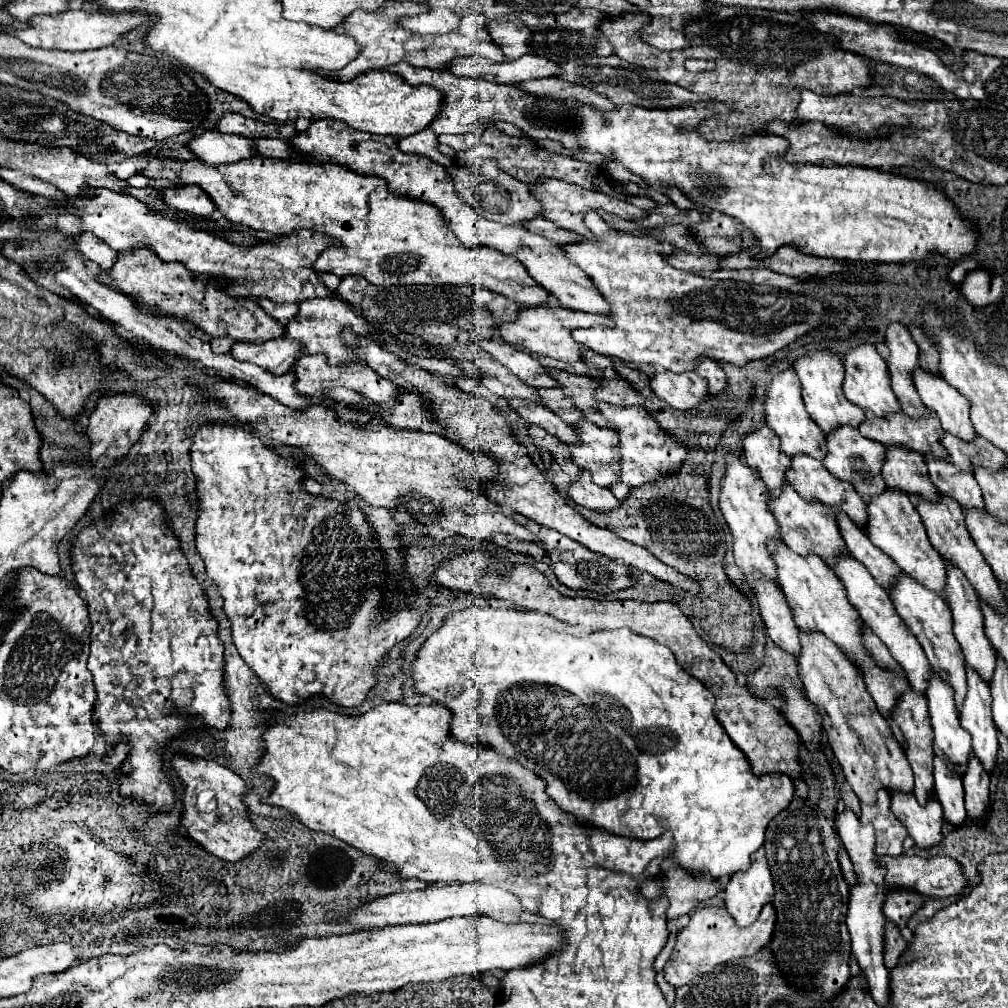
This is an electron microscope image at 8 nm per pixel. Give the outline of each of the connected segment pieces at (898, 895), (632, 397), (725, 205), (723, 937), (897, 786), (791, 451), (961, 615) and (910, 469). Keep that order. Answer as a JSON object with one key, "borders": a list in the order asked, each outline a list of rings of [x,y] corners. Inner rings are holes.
{"borders":[[[[886,890],[886,904],[884,904],[884,916],[892,922],[896,922],[900,928],[906,928],[908,918],[920,908],[924,902],[922,896],[914,892],[898,892],[898,890]]],[[[610,372],[604,374],[602,388],[598,388],[594,392],[594,398],[600,400],[600,402],[606,402],[606,404],[620,406],[620,408],[630,408],[630,406],[642,406],[644,404],[642,396],[634,390],[632,384],[628,384],[620,376],[618,376],[618,380],[612,378]]],[[[698,102],[688,108],[670,110],[648,110],[632,104],[618,106],[614,112],[604,112],[594,106],[578,104],[578,134],[580,142],[588,152],[614,154],[616,164],[626,166],[630,172],[642,176],[652,188],[676,186],[682,190],[696,206],[708,206],[720,210],[754,232],[758,238],[758,248],[774,254],[780,246],[794,246],[806,254],[844,258],[866,264],[904,264],[920,262],[926,254],[940,254],[950,260],[958,260],[974,252],[978,244],[978,234],[970,232],[970,224],[958,216],[958,208],[950,204],[944,192],[928,186],[920,180],[902,178],[890,172],[880,172],[876,168],[862,166],[818,166],[818,164],[790,164],[784,160],[788,144],[782,136],[756,134],[744,136],[730,142],[708,142],[700,138],[698,126],[702,120],[710,120],[712,114],[732,114],[726,104],[718,102]]],[[[766,904],[766,908],[762,908],[758,920],[746,928],[738,926],[724,908],[716,908],[716,906],[698,908],[694,912],[694,916],[690,918],[688,926],[678,932],[674,954],[668,960],[668,964],[664,966],[666,982],[672,984],[674,988],[678,988],[678,986],[684,986],[686,982],[690,982],[698,974],[712,972],[718,964],[756,954],[760,948],[764,948],[772,940],[774,924],[776,924],[776,912],[774,912],[772,904]]],[[[800,632],[802,652],[798,656],[798,676],[812,704],[822,710],[822,726],[828,746],[834,750],[848,784],[862,804],[876,804],[878,788],[890,792],[912,792],[914,776],[904,750],[894,740],[888,722],[878,712],[872,696],[866,692],[862,674],[852,662],[826,640],[820,632]]],[[[792,368],[778,372],[768,388],[768,400],[766,400],[766,424],[774,428],[776,436],[780,438],[780,448],[786,456],[806,454],[816,460],[822,460],[826,456],[826,434],[810,420],[808,412],[804,410],[802,402],[802,386],[798,384],[798,376]]],[[[946,564],[946,570],[948,570],[948,584],[946,584],[946,602],[950,606],[950,612],[954,616],[954,636],[956,640],[960,642],[962,646],[962,652],[966,656],[966,664],[972,666],[980,676],[982,680],[986,680],[986,684],[990,684],[992,676],[994,676],[994,668],[996,668],[996,650],[992,648],[990,640],[986,638],[984,634],[984,624],[982,624],[982,610],[978,608],[978,596],[972,588],[972,584],[966,580],[966,576],[954,568],[954,566],[948,566]]],[[[890,446],[886,450],[886,462],[882,476],[890,490],[902,492],[908,496],[920,496],[924,500],[938,500],[938,490],[932,488],[932,482],[926,472],[926,462],[912,450]]]]}

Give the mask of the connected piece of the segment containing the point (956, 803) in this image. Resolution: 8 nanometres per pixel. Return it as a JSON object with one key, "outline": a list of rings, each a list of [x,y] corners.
{"outline":[[[934,758],[936,800],[942,804],[944,820],[952,826],[962,826],[966,820],[964,788],[960,776],[956,776],[942,758]]]}

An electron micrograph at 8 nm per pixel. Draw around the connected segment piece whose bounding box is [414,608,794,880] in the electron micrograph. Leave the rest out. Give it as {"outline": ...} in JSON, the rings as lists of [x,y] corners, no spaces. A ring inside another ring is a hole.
{"outline":[[[480,608],[462,610],[462,612],[448,616],[444,620],[442,628],[438,632],[434,632],[420,648],[418,660],[414,666],[414,682],[416,682],[414,688],[420,694],[432,696],[438,704],[446,706],[452,712],[450,736],[454,736],[456,740],[472,742],[472,744],[486,744],[486,746],[492,746],[510,758],[516,758],[524,768],[542,776],[548,784],[548,788],[546,788],[548,796],[556,804],[560,804],[562,810],[578,816],[580,822],[586,822],[590,826],[600,826],[600,828],[604,828],[612,834],[618,834],[618,836],[634,836],[634,838],[642,838],[642,840],[658,838],[666,830],[672,832],[672,836],[676,840],[676,850],[672,854],[672,860],[678,862],[682,868],[696,872],[696,874],[702,874],[708,870],[714,878],[722,880],[738,870],[750,868],[750,854],[756,852],[764,844],[764,832],[766,832],[770,820],[776,814],[780,814],[784,808],[788,808],[788,804],[794,796],[794,784],[792,784],[790,776],[786,776],[786,774],[756,776],[752,772],[748,758],[742,754],[742,750],[738,750],[738,746],[724,732],[722,724],[714,718],[714,712],[712,712],[714,694],[698,678],[686,674],[684,668],[680,664],[676,664],[672,650],[646,638],[646,636],[638,636],[638,634],[630,632],[628,628],[588,634],[578,626],[570,626],[570,624],[564,624],[564,622],[548,616],[548,614],[530,612],[530,610],[522,610],[522,612],[516,612],[516,610],[480,610]],[[460,672],[468,672],[466,680],[462,680]],[[597,711],[614,712],[614,736],[610,736],[610,732],[606,732],[606,728],[602,728],[602,724],[598,724],[598,720],[594,717]],[[460,730],[470,730],[470,738],[460,738]]]}

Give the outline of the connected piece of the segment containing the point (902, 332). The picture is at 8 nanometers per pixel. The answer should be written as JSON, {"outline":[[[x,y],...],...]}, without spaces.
{"outline":[[[890,324],[886,330],[886,346],[890,350],[890,380],[892,390],[898,396],[902,410],[910,418],[922,418],[926,416],[926,408],[914,388],[912,372],[914,368],[920,368],[918,362],[918,344],[910,336],[908,328],[902,324]]]}

